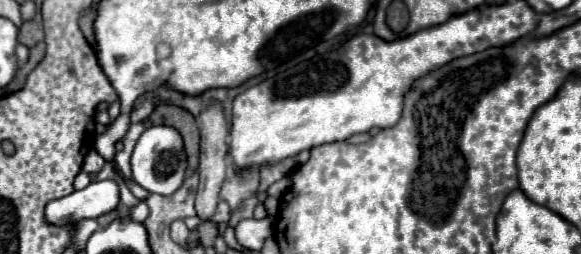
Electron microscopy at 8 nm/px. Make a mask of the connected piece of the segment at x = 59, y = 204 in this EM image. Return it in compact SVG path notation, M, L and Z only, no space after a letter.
M93 180L87 188L53 200L45 208L51 224L77 224L83 218L99 218L119 206L119 186L115 180Z

